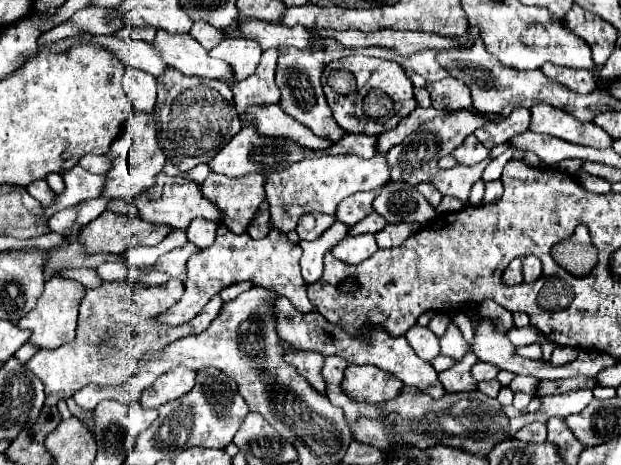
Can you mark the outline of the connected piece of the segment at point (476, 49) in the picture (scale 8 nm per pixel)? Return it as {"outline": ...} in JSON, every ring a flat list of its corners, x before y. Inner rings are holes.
{"outline":[[475,41,471,47,459,47,459,49,449,49,443,53,437,53,437,61,443,69,449,71,451,77,467,83,471,89,473,105,479,105,481,111,495,111,501,115,509,115,517,107,531,109,537,103,549,103,557,109,563,111,563,95,569,93,561,83,545,77,539,69,535,71,511,71,509,67,503,67,493,55,487,55,485,47,481,41]]}

